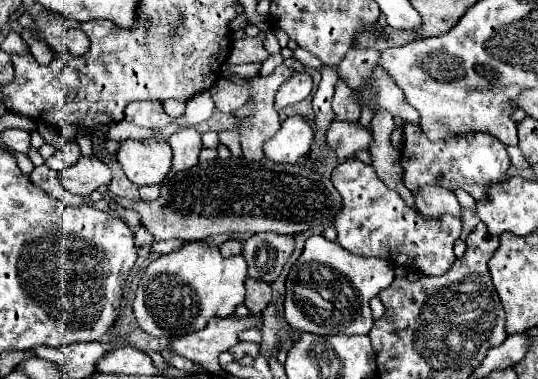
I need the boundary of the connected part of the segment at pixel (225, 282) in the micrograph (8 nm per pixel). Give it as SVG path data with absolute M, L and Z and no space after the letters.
M190 242L164 254L148 264L140 276L136 298L132 304L138 326L152 336L176 338L200 330L214 316L232 316L236 306L244 302L244 282L248 276L244 256L224 258L218 246Z

